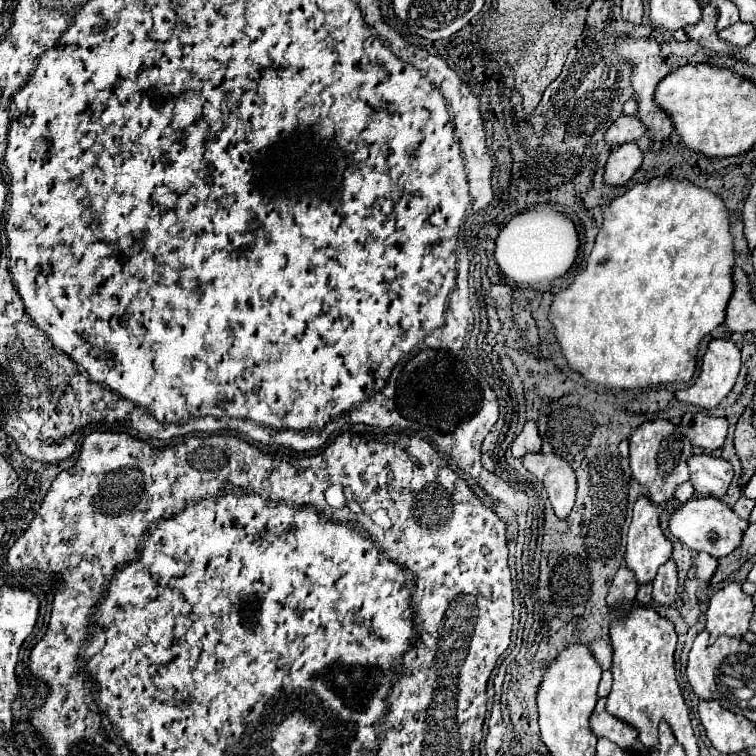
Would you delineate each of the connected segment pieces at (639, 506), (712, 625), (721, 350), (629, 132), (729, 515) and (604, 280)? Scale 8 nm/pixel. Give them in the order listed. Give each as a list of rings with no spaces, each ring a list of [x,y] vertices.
[[[641,495],[633,509],[633,521],[627,537],[627,567],[635,573],[639,585],[655,579],[657,567],[671,557],[671,541],[663,535],[659,523],[659,505]]]
[[[739,583],[725,585],[711,597],[707,607],[707,631],[711,633],[711,641],[719,635],[741,639],[749,631],[751,615],[751,595],[743,593]]]
[[[713,339],[703,355],[703,365],[693,387],[677,391],[677,399],[703,409],[715,409],[733,389],[741,369],[741,351],[733,341]]]
[[[621,115],[605,133],[605,139],[611,147],[619,147],[627,141],[637,141],[643,133],[647,131],[647,127],[641,123],[641,119],[637,115]]]
[[[699,497],[679,505],[669,521],[669,529],[685,547],[697,553],[705,551],[717,559],[733,553],[739,547],[743,537],[741,519],[733,513],[731,507],[727,507],[721,499],[715,499],[715,497]]]
[[[667,175],[653,177],[645,183],[637,183],[627,193],[613,199],[603,213],[603,225],[597,235],[595,247],[589,255],[585,271],[577,275],[575,281],[553,299],[553,305],[549,311],[549,319],[555,325],[555,335],[557,335],[557,341],[561,345],[565,359],[569,361],[569,367],[573,371],[579,371],[587,381],[609,387],[609,389],[635,389],[635,387],[639,389],[639,387],[649,387],[649,385],[659,385],[659,383],[689,381],[695,373],[701,339],[725,321],[725,307],[733,295],[735,251],[733,251],[733,237],[731,237],[729,227],[731,227],[729,211],[719,195],[711,193],[709,189],[697,187],[691,181],[679,181]]]

